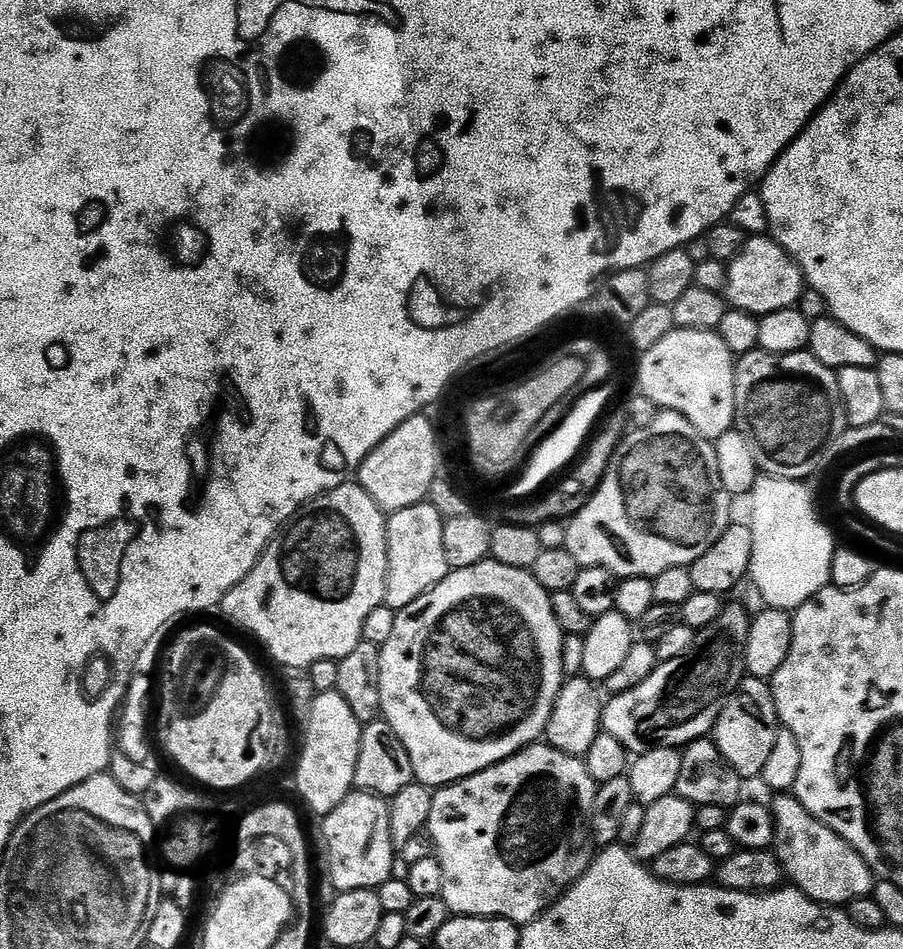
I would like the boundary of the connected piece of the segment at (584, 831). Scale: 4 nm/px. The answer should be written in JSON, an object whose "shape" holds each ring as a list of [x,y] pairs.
{"shape":[[[537,742],[523,748],[520,752],[515,752],[510,758],[506,758],[486,770],[467,776],[465,780],[459,780],[456,784],[447,784],[445,788],[435,789],[432,794],[430,818],[426,825],[426,832],[427,835],[432,835],[432,844],[436,847],[434,855],[436,861],[442,866],[442,874],[444,875],[442,899],[444,905],[448,907],[449,913],[458,916],[494,916],[497,920],[510,920],[517,926],[531,924],[532,921],[540,917],[547,910],[549,904],[559,900],[589,866],[588,814],[596,797],[597,787],[596,779],[588,773],[583,759],[567,756],[565,752],[559,752],[558,749],[547,743]]]}

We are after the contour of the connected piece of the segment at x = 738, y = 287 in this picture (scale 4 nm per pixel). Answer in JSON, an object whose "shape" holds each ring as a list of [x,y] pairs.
{"shape":[[[767,235],[749,239],[743,250],[727,265],[728,281],[726,283],[726,300],[735,311],[748,312],[757,318],[766,314],[774,314],[774,310],[795,308],[800,295],[804,293],[806,281],[796,261],[789,256],[781,244]]]}

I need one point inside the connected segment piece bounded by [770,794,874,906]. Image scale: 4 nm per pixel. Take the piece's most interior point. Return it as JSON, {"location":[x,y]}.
{"location":[821,864]}

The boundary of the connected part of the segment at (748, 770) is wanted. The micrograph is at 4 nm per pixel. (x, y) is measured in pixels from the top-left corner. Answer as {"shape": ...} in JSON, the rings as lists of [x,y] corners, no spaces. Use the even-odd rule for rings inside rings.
{"shape":[[[745,678],[740,681],[740,685],[728,696],[727,700],[720,704],[720,713],[714,729],[714,743],[728,768],[737,772],[741,778],[748,778],[748,776],[756,778],[759,777],[762,766],[766,764],[766,758],[770,756],[777,731],[778,717],[771,687],[763,680]]]}

